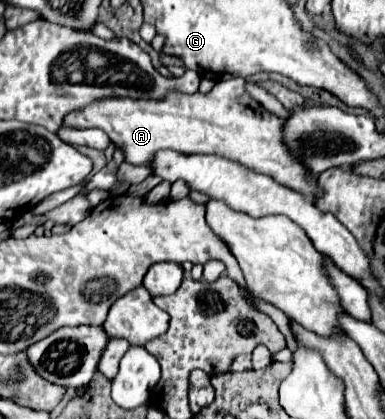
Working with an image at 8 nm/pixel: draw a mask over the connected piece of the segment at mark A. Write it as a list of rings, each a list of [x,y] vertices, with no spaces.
[[[245,79],[217,81],[207,93],[167,93],[161,101],[133,101],[129,97],[113,97],[105,101],[93,101],[77,113],[68,113],[62,126],[77,129],[97,127],[103,129],[113,145],[123,151],[125,163],[151,165],[153,155],[159,149],[173,149],[185,155],[191,153],[213,153],[239,161],[249,169],[273,177],[279,185],[319,199],[323,189],[317,181],[307,179],[307,171],[293,157],[283,143],[285,119],[269,113],[259,101],[245,91]]]

